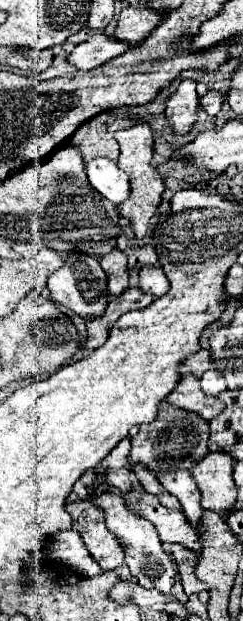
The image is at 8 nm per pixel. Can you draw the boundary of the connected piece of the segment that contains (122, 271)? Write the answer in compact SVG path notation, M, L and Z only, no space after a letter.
M114 249L100 259L100 267L108 275L108 289L112 297L120 297L128 289L128 257L122 251Z

